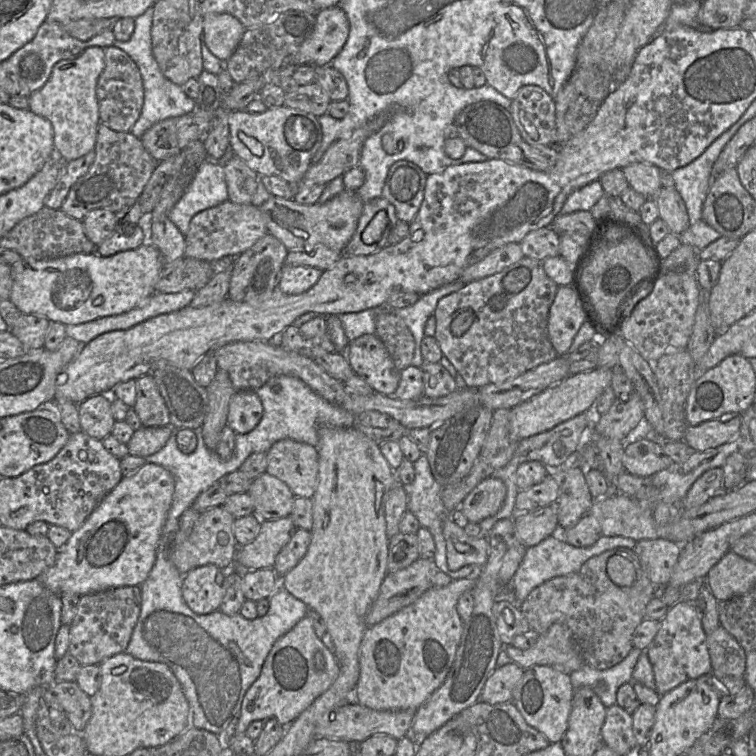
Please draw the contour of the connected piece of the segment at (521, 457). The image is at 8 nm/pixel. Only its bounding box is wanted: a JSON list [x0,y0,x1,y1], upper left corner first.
[479,412,592,537]

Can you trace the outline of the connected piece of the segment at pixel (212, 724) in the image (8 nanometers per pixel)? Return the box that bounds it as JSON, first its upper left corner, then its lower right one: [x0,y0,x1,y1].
[125,528,308,736]

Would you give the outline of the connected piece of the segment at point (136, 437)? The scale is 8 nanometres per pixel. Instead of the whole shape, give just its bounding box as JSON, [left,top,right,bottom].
[127,426,172,458]

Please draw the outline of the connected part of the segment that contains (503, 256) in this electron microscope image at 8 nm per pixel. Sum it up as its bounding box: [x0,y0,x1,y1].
[457,243,524,283]

